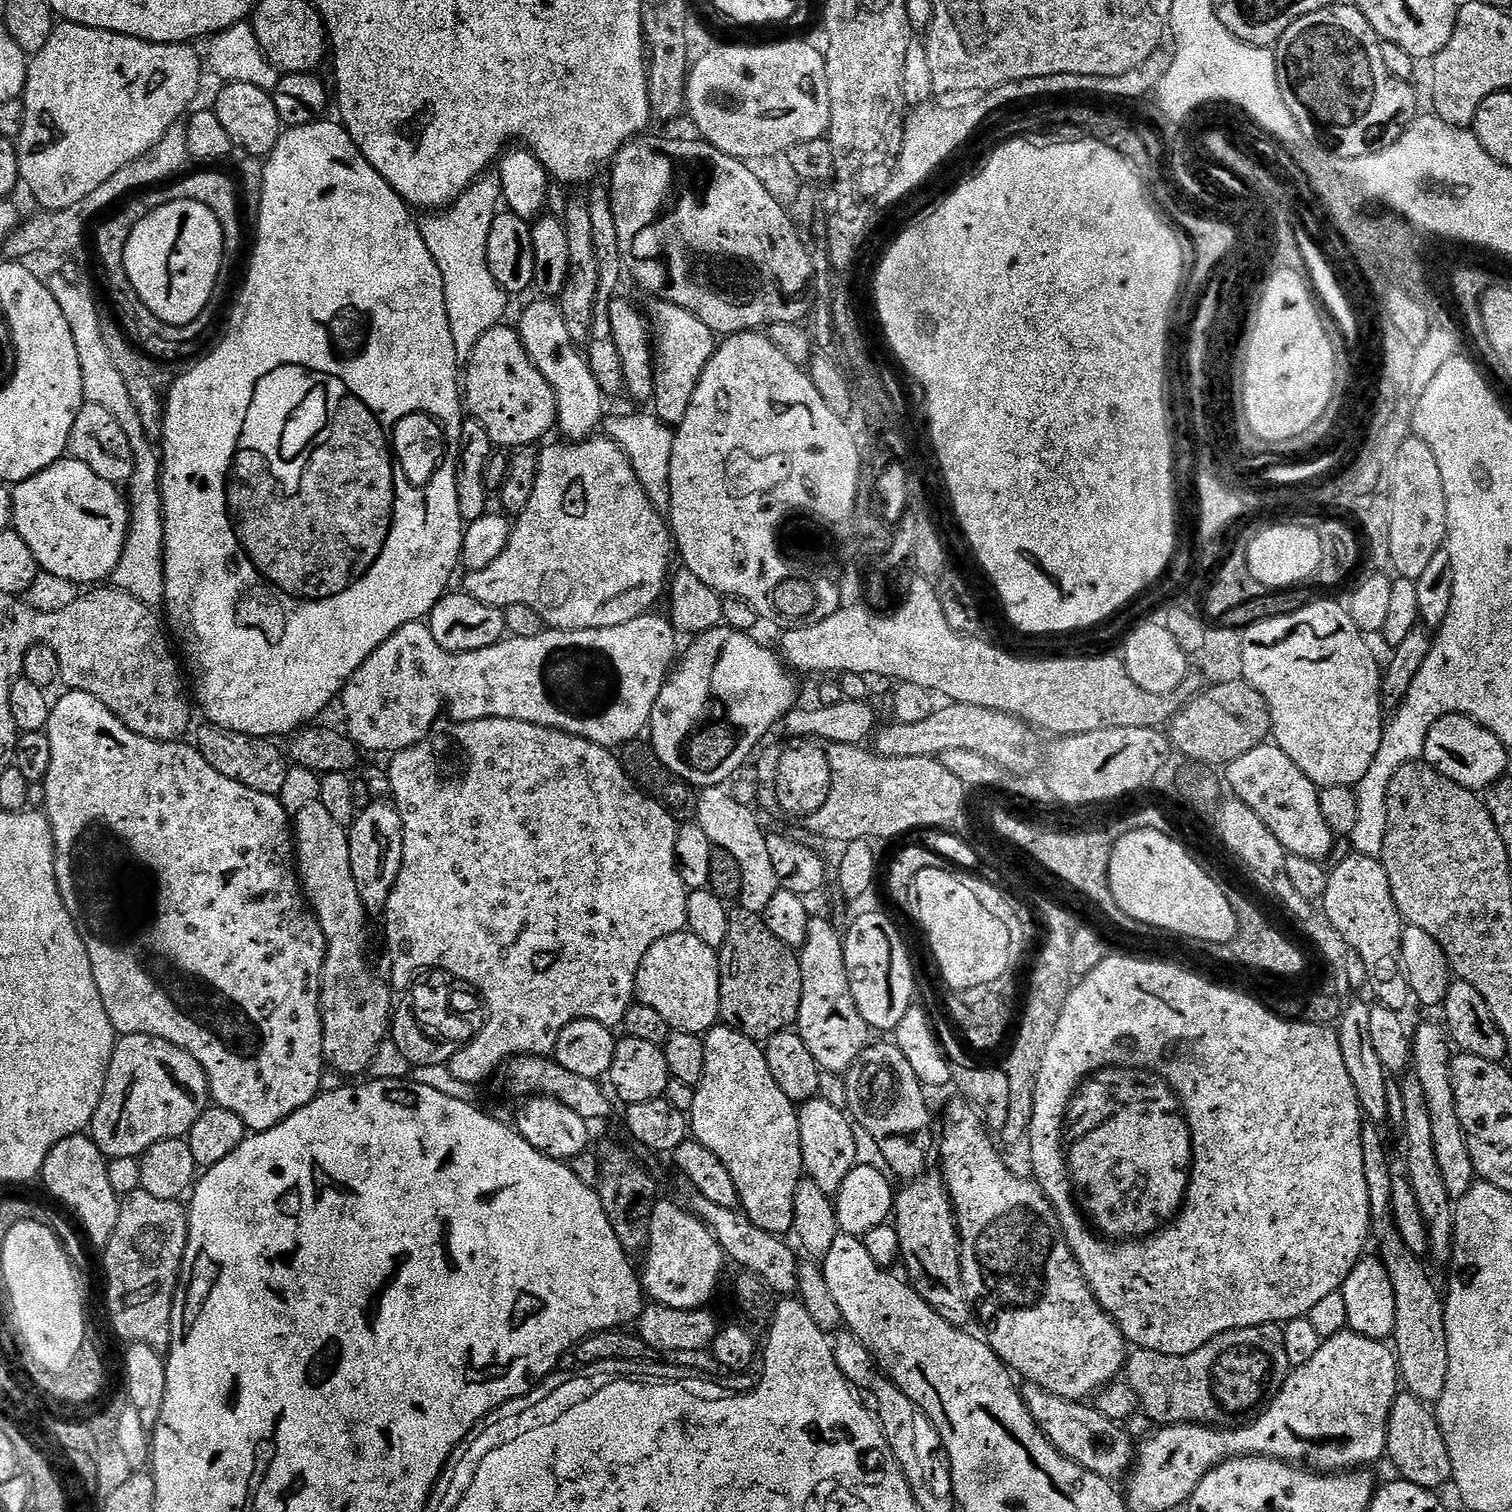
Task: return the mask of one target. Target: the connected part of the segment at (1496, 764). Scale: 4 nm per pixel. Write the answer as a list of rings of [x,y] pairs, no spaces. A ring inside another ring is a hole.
[[[1443,716],[1430,730],[1422,757],[1435,772],[1458,782],[1458,786],[1473,790],[1487,790],[1505,775],[1508,768],[1509,749],[1498,737],[1490,734],[1468,716]],[[1481,788],[1481,789],[1480,789]]]

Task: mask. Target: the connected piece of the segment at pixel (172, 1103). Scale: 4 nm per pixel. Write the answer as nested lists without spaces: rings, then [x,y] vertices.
[[[146,1034],[120,1036],[108,1067],[108,1077],[100,1105],[90,1125],[90,1138],[109,1161],[132,1159],[135,1161],[158,1143],[187,1137],[192,1131],[194,1122],[198,1122],[198,1118],[209,1104],[208,1076],[200,1063],[190,1054],[186,1054],[186,1050],[157,1036]]]

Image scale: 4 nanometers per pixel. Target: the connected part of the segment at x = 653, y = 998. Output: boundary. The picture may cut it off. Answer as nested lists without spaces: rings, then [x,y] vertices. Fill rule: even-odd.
[[[690,930],[675,932],[673,936],[654,942],[654,946],[648,951],[636,979],[636,995],[639,1003],[662,1014],[662,1022],[666,1022],[672,1032],[685,1032],[699,1036],[717,1027],[720,1020],[721,977],[722,960],[717,949],[706,946],[706,942],[702,942],[702,938],[698,938]]]

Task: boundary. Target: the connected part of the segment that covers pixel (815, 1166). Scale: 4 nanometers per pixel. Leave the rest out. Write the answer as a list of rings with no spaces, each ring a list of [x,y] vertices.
[[[817,1098],[799,1105],[798,1130],[802,1142],[802,1162],[807,1179],[815,1182],[818,1190],[822,1190],[822,1194],[835,1197],[843,1180],[858,1164],[858,1159],[856,1159],[857,1129],[846,1115],[845,1109],[835,1108],[828,1100],[831,1099]]]

